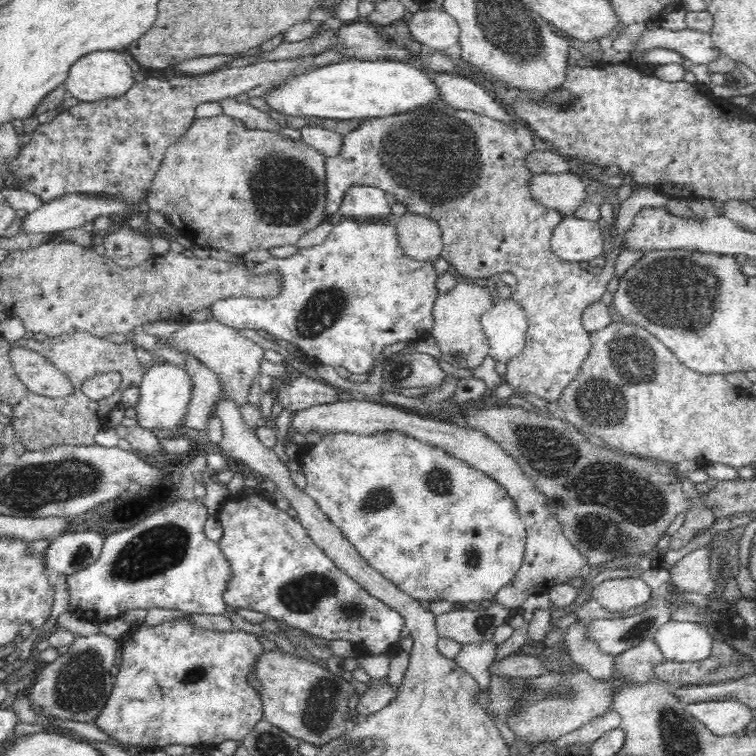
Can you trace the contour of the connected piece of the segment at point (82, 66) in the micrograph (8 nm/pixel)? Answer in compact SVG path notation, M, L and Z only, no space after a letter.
M96 50L80 58L71 66L64 85L69 96L82 102L102 101L104 98L123 96L135 84L133 72L127 63L127 54L116 50Z

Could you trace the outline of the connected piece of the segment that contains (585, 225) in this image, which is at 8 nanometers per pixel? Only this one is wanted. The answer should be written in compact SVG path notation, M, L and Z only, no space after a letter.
M564 217L553 231L550 242L553 253L566 262L589 261L601 255L605 242L597 222Z

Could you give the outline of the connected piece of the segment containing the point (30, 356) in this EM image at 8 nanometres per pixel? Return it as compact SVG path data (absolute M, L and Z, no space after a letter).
M16 348L9 356L17 377L30 392L51 398L72 394L73 385L68 377L41 354L26 348Z

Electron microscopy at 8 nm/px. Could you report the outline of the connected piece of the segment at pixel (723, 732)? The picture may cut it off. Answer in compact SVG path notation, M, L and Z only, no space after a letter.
M734 699L687 704L685 712L720 737L743 732L754 719L752 708Z

